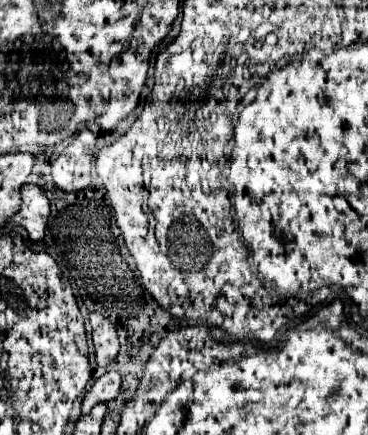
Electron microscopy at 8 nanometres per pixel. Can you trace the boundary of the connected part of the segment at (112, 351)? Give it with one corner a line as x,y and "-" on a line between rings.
90,312
92,324
92,340
96,348
96,362
98,366
108,366
118,356
118,332
116,326
100,312

